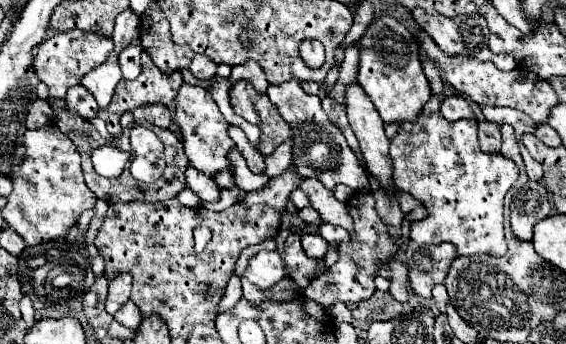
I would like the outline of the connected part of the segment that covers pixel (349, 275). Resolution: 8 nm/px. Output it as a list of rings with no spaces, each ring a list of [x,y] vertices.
[[[355,193],[351,197],[351,203],[347,203],[347,209],[355,223],[355,231],[351,231],[351,239],[339,245],[337,263],[327,273],[315,277],[311,285],[305,289],[305,295],[317,301],[325,309],[329,309],[337,301],[357,303],[369,299],[375,293],[373,279],[379,275],[379,269],[395,255],[395,251],[399,251],[399,247],[393,247],[391,243],[387,225],[381,221],[381,217],[375,211],[375,199],[372,194]]]

